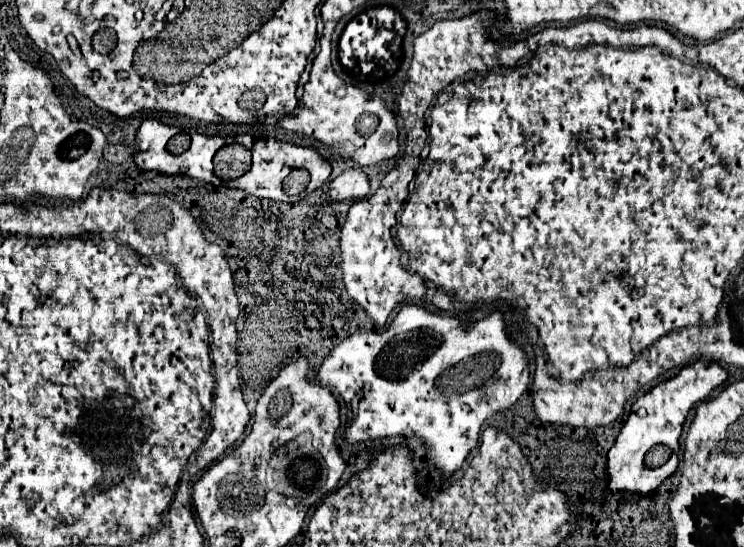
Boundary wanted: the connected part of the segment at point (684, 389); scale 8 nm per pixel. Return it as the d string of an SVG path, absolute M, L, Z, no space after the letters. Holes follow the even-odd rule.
M696 361L692 365L686 365L678 377L672 377L668 381L658 383L650 393L646 393L644 397L638 397L638 401L634 403L634 411L636 409L646 409L646 417L632 413L628 417L628 421L624 423L614 447L608 451L608 479L610 479L610 489L612 491L630 491L630 493L640 493L640 495L648 495L652 493L664 479L668 479L676 469L678 469L678 441L682 435L682 425L686 421L688 411L698 403L704 401L712 389L716 389L718 385L722 385L726 381L728 373L714 361ZM664 443L668 445L674 453L668 459L668 463L664 463L662 467L656 469L648 469L644 465L644 455L648 453L650 447Z

